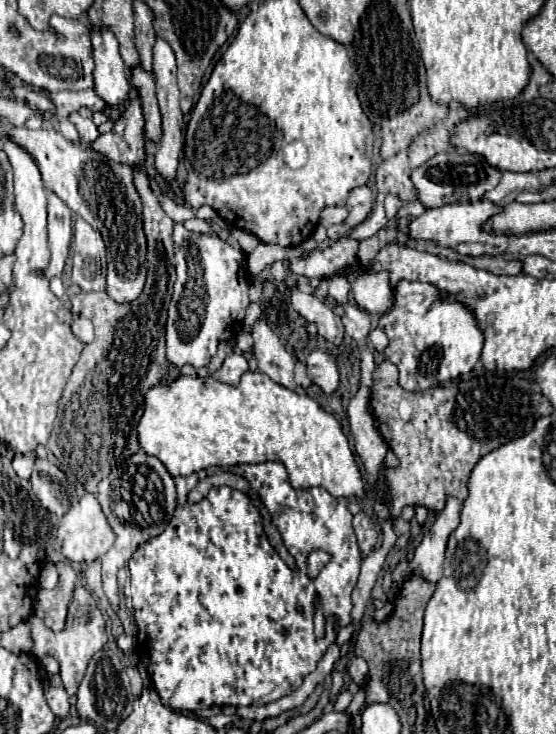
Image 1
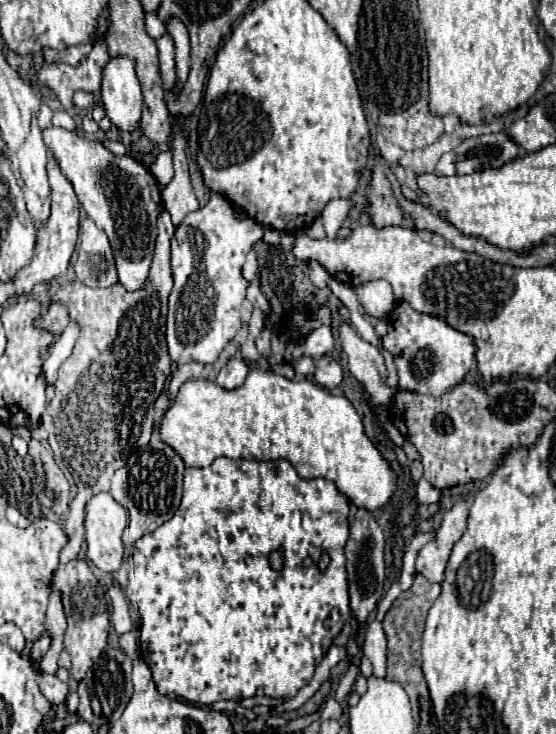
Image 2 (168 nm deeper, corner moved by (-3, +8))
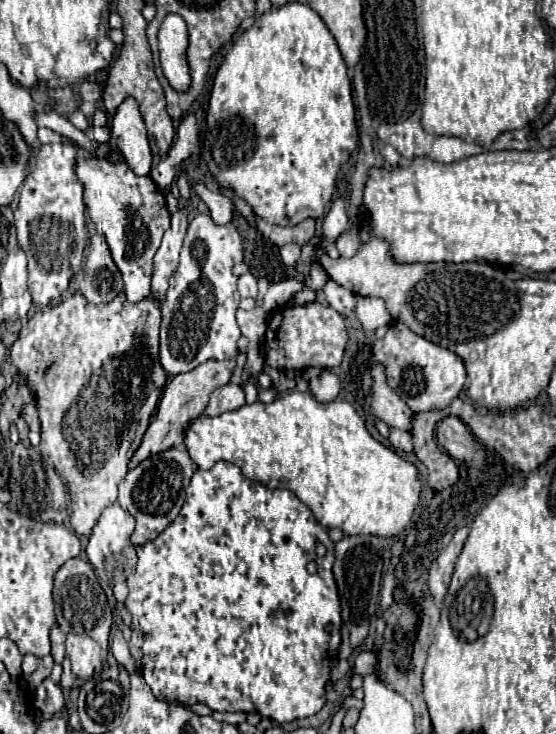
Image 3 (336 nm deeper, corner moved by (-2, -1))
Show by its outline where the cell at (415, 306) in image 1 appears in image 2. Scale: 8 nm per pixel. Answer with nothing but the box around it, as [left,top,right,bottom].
[382,302,476,396]

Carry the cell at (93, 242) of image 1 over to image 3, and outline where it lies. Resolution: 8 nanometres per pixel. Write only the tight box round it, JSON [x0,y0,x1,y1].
[79,235,123,303]

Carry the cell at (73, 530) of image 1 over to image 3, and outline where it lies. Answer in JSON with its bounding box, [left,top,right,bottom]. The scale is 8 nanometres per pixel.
[85,503,137,585]

